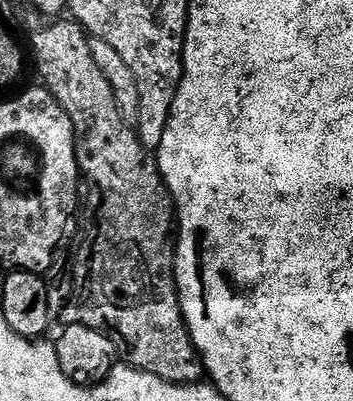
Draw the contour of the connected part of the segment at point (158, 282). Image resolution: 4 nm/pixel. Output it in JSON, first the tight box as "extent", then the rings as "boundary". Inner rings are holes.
{"extent":[27,16,201,385],"boundary":[[[32,16],[32,21],[28,23],[27,29],[31,32],[31,49],[35,52],[35,65],[39,68],[39,73],[43,76],[43,81],[47,84],[47,89],[54,102],[60,109],[66,111],[69,119],[73,123],[75,132],[75,154],[79,160],[79,167],[84,178],[87,177],[95,184],[95,189],[99,192],[99,218],[95,221],[95,246],[91,249],[91,294],[84,301],[76,300],[68,304],[65,310],[67,325],[84,325],[98,333],[106,333],[115,343],[118,356],[126,364],[134,369],[144,369],[146,373],[152,373],[165,381],[174,381],[176,385],[195,383],[201,377],[201,365],[197,360],[194,345],[191,337],[187,334],[187,324],[183,321],[183,312],[179,310],[179,291],[175,288],[175,247],[173,244],[173,202],[168,194],[166,185],[163,184],[163,176],[159,173],[159,166],[154,160],[149,158],[148,150],[140,144],[136,130],[132,126],[123,122],[123,116],[119,114],[119,109],[115,106],[115,96],[107,80],[101,75],[101,69],[97,67],[97,61],[93,59],[93,53],[89,51],[89,34],[82,25],[70,23],[71,25],[58,25],[60,22],[55,19],[44,19],[42,16]]]}

